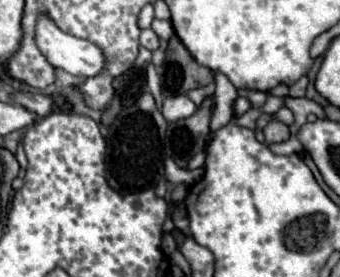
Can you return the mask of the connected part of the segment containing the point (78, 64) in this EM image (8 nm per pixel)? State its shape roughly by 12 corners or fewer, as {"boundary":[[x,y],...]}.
{"boundary":[[41,16],[35,42],[55,68],[93,78],[105,70],[99,46]]}

